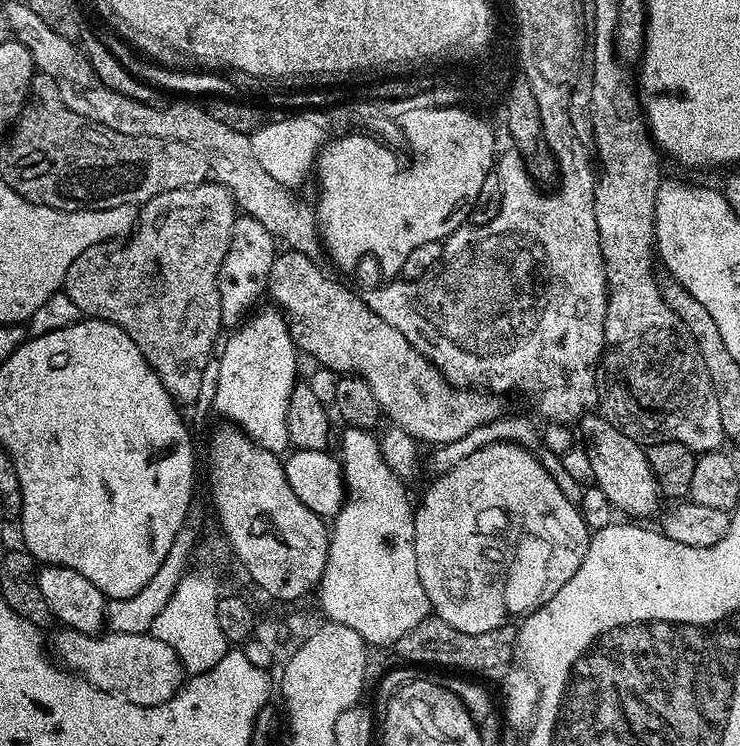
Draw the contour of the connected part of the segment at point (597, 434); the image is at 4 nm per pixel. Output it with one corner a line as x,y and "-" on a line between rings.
594,412
585,413
581,417
578,428
581,428
584,436
582,447
590,461
595,487
600,488
606,494
606,498
609,498
617,511
622,510
630,515
627,517
643,520
642,518
652,515
657,510
660,500
662,501
662,493
656,476
653,474
652,467
649,464
647,451
643,447
640,448
640,442
637,439
628,438
620,429
614,427
610,421
605,420
601,415

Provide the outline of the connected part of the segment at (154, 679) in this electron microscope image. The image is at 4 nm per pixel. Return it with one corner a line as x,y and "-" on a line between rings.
61,627
60,633
50,640
50,648
56,651
55,659
67,671
89,680
98,690
113,692
131,704
158,706
164,704
185,683
186,673
178,654
166,642
151,634
122,634
105,631
103,634
76,632

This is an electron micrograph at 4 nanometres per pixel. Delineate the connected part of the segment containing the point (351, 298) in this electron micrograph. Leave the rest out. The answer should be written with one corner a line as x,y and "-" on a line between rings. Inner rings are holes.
284,250
277,255
272,263
268,275
267,295
277,309
284,313
288,321
288,332
297,349
308,356
313,356
319,367
328,368
337,374
351,374
360,376
368,383
370,390
374,390
374,398
378,398
378,406
385,417
388,416
395,427
406,434
410,434
421,445
437,446
455,442
463,438
470,430
483,424
490,423
501,415
500,404
495,395
485,394
480,390
467,388
453,388
444,379
421,352
414,350
390,322
378,318
374,310
370,310
367,299
355,296
348,288
343,288
336,280
331,280
322,269
316,265
317,261
301,252

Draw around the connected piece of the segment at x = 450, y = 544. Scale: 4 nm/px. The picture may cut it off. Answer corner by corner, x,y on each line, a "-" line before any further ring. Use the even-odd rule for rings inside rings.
514,443
484,445
474,454
467,455
448,473
437,475
432,480
433,484
425,490
420,504
418,500
415,505
414,558
418,562
418,578
422,582
422,590
426,594
431,611
438,618
442,618
442,622
446,622
446,626
450,626
455,632
471,636
486,634
490,630
505,627
509,623
508,616
523,617
527,613
535,612
546,602
550,602
550,598
554,598
554,594
558,594
558,590
562,590
562,586
566,586
570,578
574,578
574,570
578,570
582,558
586,558
590,530
584,521
583,511
562,494
554,478
544,468
541,457
534,452

